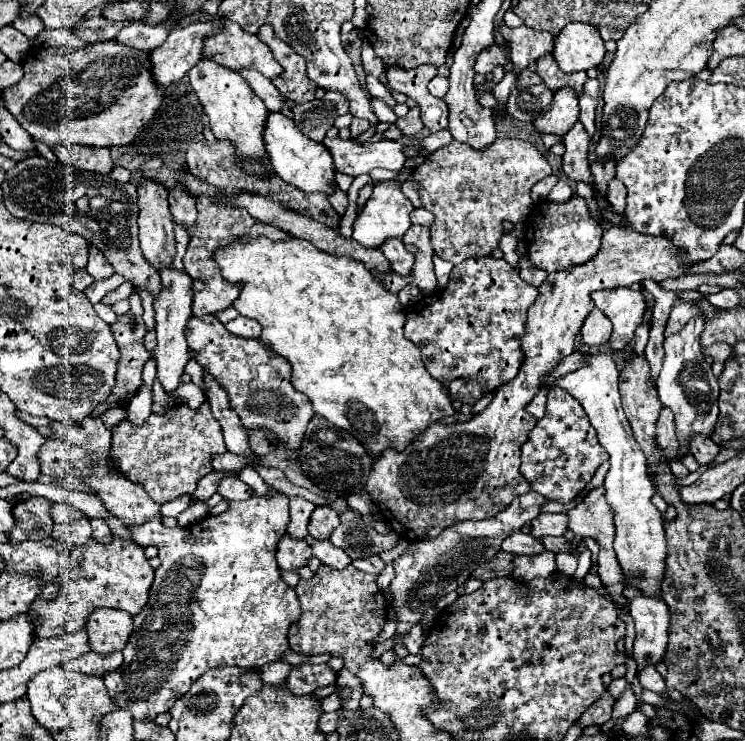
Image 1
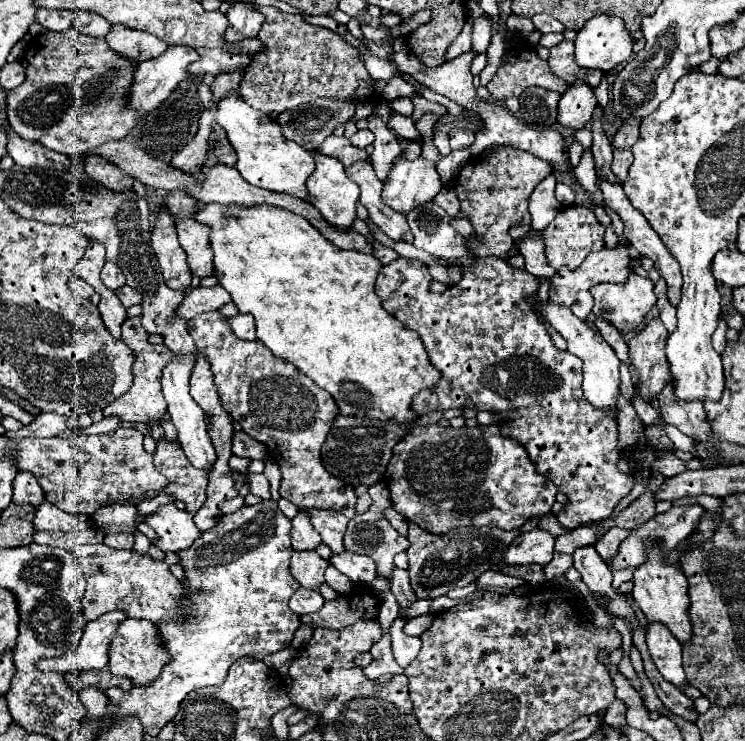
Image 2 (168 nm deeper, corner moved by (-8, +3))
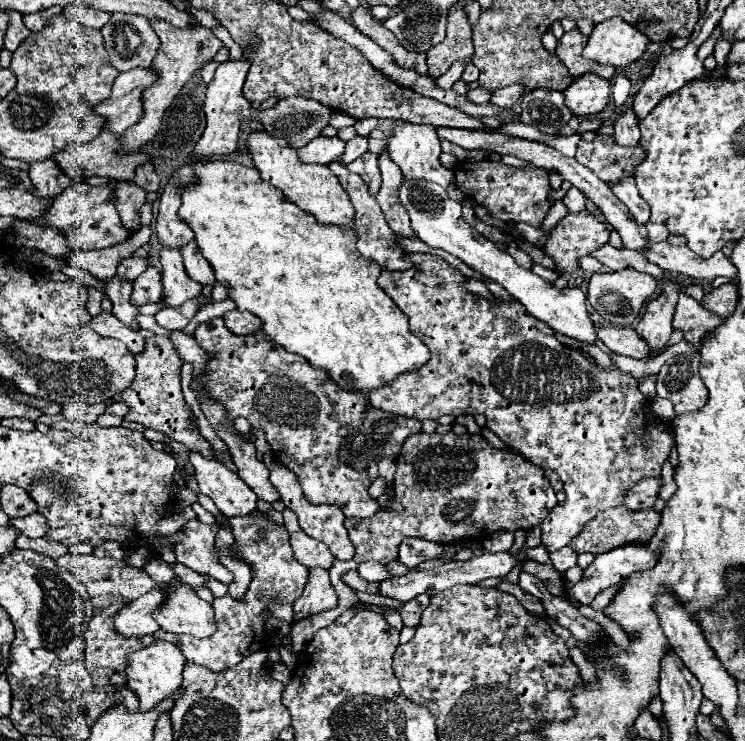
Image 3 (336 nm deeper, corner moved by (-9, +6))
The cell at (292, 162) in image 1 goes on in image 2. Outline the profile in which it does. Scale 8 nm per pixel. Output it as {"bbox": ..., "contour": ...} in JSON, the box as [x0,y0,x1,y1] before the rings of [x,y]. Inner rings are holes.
{"bbox":[307,152,359,230],"contour":[[[313,152],[315,158],[315,172],[311,174],[311,178],[307,180],[307,188],[309,194],[313,198],[315,208],[319,208],[319,212],[323,214],[323,218],[339,228],[339,230],[349,230],[353,226],[353,220],[357,218],[357,202],[359,202],[359,186],[345,174],[345,168],[339,160],[333,160],[329,156],[321,156],[317,152]]]}

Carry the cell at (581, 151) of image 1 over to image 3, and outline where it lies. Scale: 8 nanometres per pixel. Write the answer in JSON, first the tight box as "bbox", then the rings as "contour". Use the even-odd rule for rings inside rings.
{"bbox":[672,291,724,345],"contour":[[[680,291],[672,325],[674,325],[674,329],[684,331],[686,341],[698,345],[700,337],[706,331],[712,331],[712,329],[718,329],[720,325],[724,325],[724,317],[700,307],[694,297],[690,297],[684,291]]]}

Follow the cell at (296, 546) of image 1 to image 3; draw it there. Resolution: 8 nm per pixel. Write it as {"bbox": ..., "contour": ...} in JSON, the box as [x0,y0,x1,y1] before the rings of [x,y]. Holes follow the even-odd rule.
{"bbox":[294,567,338,621],"contour":[[[310,567],[308,583],[298,601],[294,601],[294,619],[300,621],[324,609],[338,607],[338,595],[332,589],[328,571],[322,567]]]}

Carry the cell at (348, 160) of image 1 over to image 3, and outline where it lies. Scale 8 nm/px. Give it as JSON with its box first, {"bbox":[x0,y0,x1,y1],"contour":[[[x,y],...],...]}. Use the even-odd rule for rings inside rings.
{"bbox":[298,137,346,165],"contour":[[[316,137],[304,149],[298,149],[300,159],[306,163],[320,163],[326,165],[330,161],[338,161],[344,153],[346,141],[340,137]]]}

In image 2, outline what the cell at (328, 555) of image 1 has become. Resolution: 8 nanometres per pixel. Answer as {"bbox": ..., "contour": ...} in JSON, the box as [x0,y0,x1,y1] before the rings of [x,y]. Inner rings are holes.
{"bbox":[331,552,375,584],"contour":[[[343,552],[343,554],[335,554],[331,558],[331,564],[343,572],[345,576],[349,576],[353,582],[357,584],[371,584],[375,580],[375,562],[369,556],[361,556],[361,554],[353,554],[353,552]]]}

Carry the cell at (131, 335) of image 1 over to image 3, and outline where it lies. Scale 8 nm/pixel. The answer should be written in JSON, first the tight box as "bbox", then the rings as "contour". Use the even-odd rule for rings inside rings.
{"bbox":[114,335,214,453],"contour":[[[154,335],[146,339],[144,351],[136,355],[136,379],[124,393],[118,393],[114,401],[126,403],[130,407],[124,421],[134,421],[134,423],[144,425],[146,429],[160,431],[168,439],[184,443],[188,449],[214,453],[210,443],[202,435],[188,429],[190,409],[186,407],[182,389],[180,389],[180,367],[182,367],[182,361],[180,357],[176,357],[176,351],[172,349],[172,341],[168,341],[168,337]]]}

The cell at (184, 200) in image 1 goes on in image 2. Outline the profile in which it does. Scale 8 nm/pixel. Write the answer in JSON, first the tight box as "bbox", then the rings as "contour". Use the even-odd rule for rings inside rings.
{"bbox":[177,218,213,278],"contour":[[[185,218],[177,222],[177,234],[183,250],[187,252],[187,264],[191,274],[207,278],[213,274],[213,252],[209,248],[209,228]]]}

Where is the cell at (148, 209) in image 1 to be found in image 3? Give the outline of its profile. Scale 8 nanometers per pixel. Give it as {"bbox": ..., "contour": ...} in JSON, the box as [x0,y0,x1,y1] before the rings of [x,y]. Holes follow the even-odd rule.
{"bbox":[160,249,202,307],"contour":[[[160,249],[162,263],[162,285],[166,291],[166,305],[178,307],[186,299],[194,299],[202,293],[202,285],[192,281],[182,265],[180,249]]]}

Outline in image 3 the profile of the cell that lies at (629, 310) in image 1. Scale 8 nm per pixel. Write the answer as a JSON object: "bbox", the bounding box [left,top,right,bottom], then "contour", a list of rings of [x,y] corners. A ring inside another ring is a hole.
{"bbox":[586,269,656,327],"contour":[[[624,269],[624,271],[610,271],[610,273],[594,273],[586,285],[586,295],[594,311],[602,317],[604,323],[608,325],[620,325],[620,327],[630,327],[638,315],[644,303],[654,295],[656,291],[656,279],[640,273],[636,269]]]}

